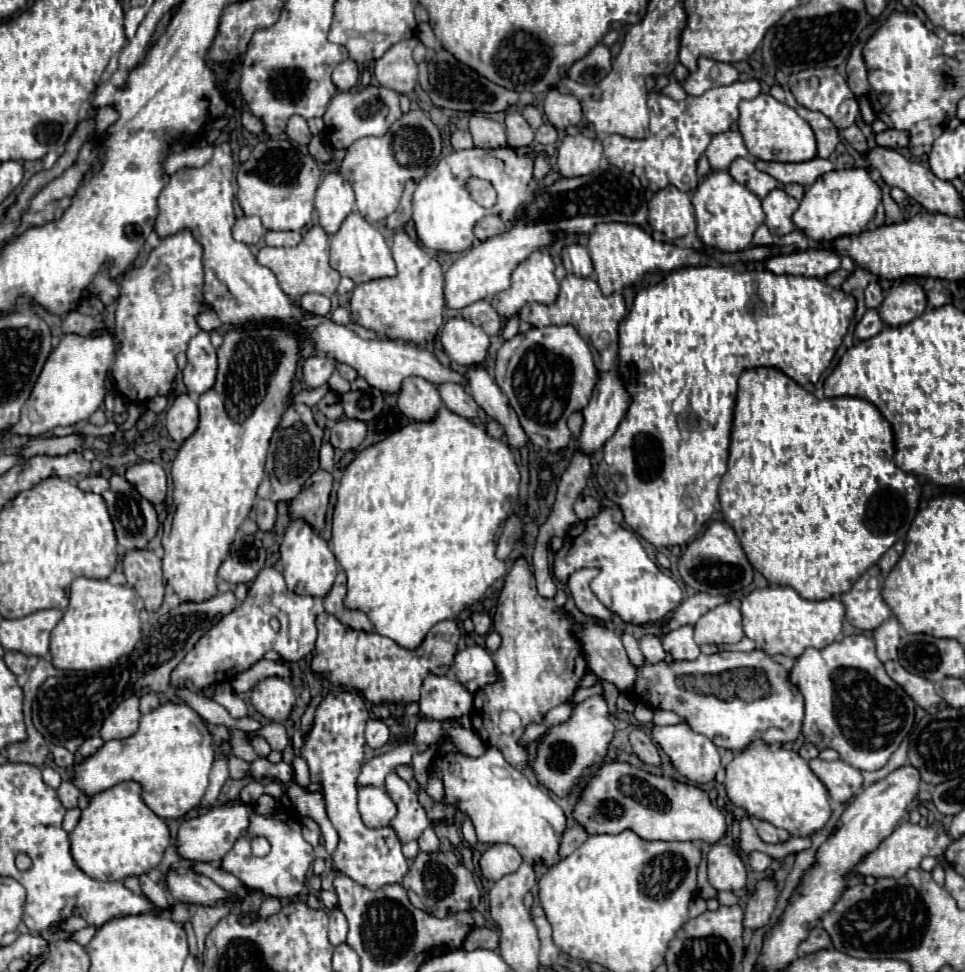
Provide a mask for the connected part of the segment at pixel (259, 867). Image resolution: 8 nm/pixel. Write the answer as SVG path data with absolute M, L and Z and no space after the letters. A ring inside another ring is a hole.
M279 809L273 817L261 817L257 813L251 815L251 825L249 825L247 837L239 839L233 845L233 849L223 857L223 869L233 873L235 877L239 877L245 883L245 887L251 891L259 891L267 897L293 897L303 889L305 877L307 877L307 871L309 871L313 859L315 859L313 847L303 839L297 815L289 813L285 809ZM255 835L267 837L267 841L271 843L269 855L253 857L249 839Z

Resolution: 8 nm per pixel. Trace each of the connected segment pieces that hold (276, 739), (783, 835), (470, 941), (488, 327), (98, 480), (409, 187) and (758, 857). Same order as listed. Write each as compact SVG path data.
M267 723L267 725L263 725L261 729L247 733L248 738L255 735L263 736L267 743L269 743L273 749L277 749L277 751L283 751L283 747L289 743L287 733L285 733L285 727L283 727L281 723Z
M767 821L757 823L757 833L765 843L785 843L789 839L789 833L785 829L777 829Z
M473 927L473 931L467 935L463 949L497 949L499 947L499 935L493 929L487 927Z
M477 301L463 307L461 315L469 323L481 327L487 335L499 335L501 331L501 317L495 313L495 309L487 301Z
M91 475L91 477L85 477L83 481L77 483L79 489L83 491L91 491L91 493L103 493L109 489L109 481L101 475Z
M409 181L405 185L405 191L403 191L403 197L401 197L401 203L399 203L397 211L387 217L387 229L397 231L397 229L405 227L405 223L411 219L411 197L413 197L413 191L415 191L415 183Z
M761 851L749 853L749 867L751 867L753 871L765 871L769 865L771 865L771 857L769 857L769 855L765 855L765 853L761 853Z

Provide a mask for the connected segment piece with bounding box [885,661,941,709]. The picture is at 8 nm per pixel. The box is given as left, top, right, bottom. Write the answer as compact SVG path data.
M885 661L885 671L887 671L887 675L889 675L895 683L899 683L899 685L903 687L905 693L907 693L917 705L921 705L923 709L929 709L929 707L937 707L937 705L939 705L941 699L939 699L939 695L935 693L931 681L907 673L897 661Z

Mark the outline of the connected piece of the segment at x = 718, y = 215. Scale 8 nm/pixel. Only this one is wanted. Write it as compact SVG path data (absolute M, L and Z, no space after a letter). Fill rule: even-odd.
M727 171L709 173L693 193L693 207L697 217L697 235L705 247L735 253L751 245L755 229L765 221L761 201L745 185L737 183Z

